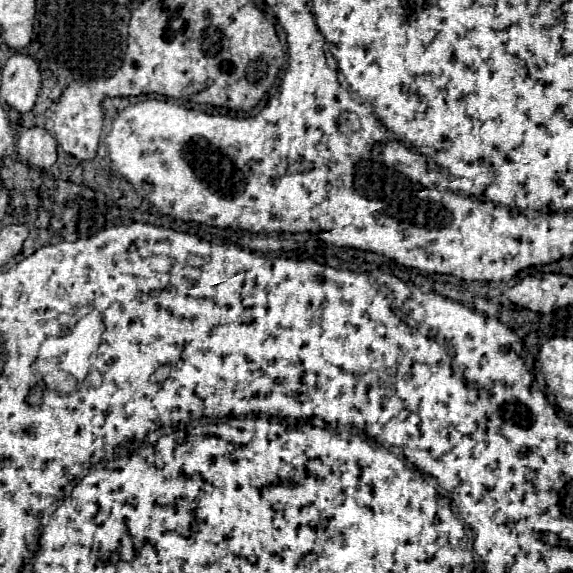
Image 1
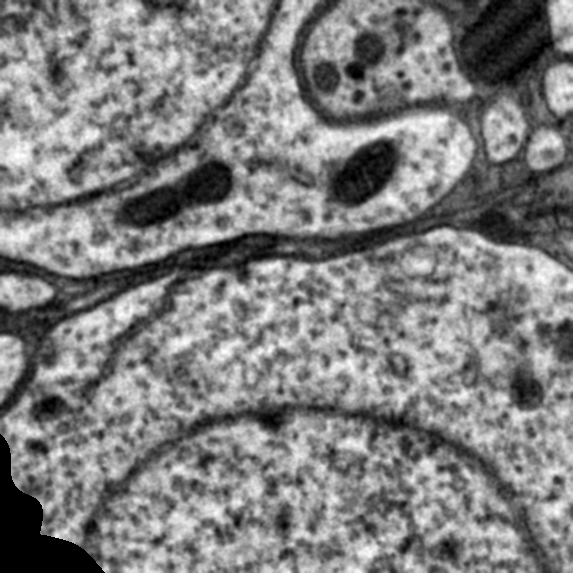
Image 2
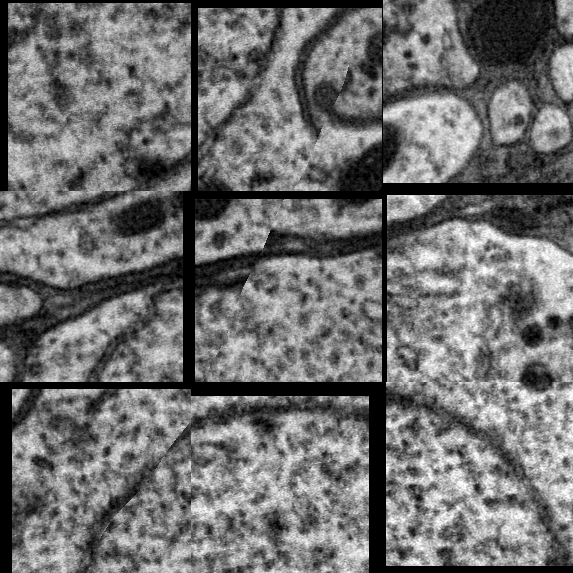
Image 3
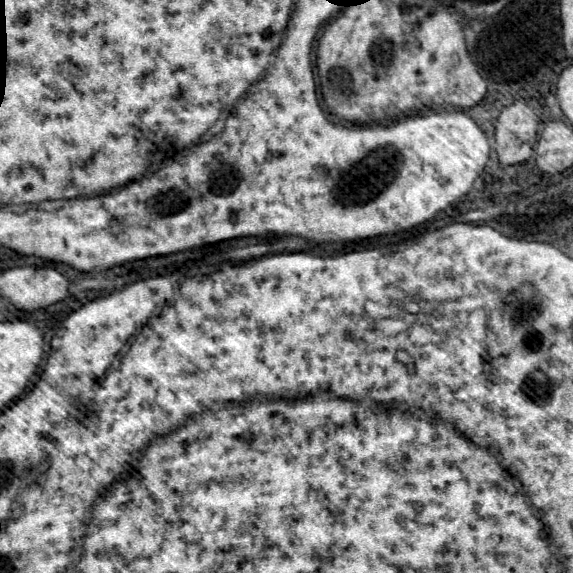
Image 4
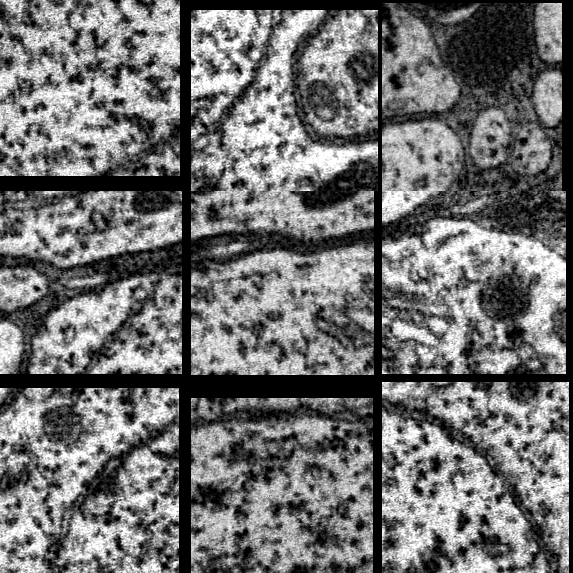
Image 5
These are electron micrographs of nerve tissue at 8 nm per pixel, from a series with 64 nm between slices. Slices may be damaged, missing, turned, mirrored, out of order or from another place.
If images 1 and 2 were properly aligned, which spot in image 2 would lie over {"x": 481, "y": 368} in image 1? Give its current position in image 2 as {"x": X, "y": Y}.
{"x": 81, "y": 365}

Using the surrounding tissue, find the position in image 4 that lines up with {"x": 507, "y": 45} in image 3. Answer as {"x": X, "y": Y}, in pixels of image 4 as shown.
{"x": 515, "y": 63}

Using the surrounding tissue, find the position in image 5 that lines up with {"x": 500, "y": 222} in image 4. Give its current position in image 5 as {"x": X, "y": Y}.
{"x": 480, "y": 215}

